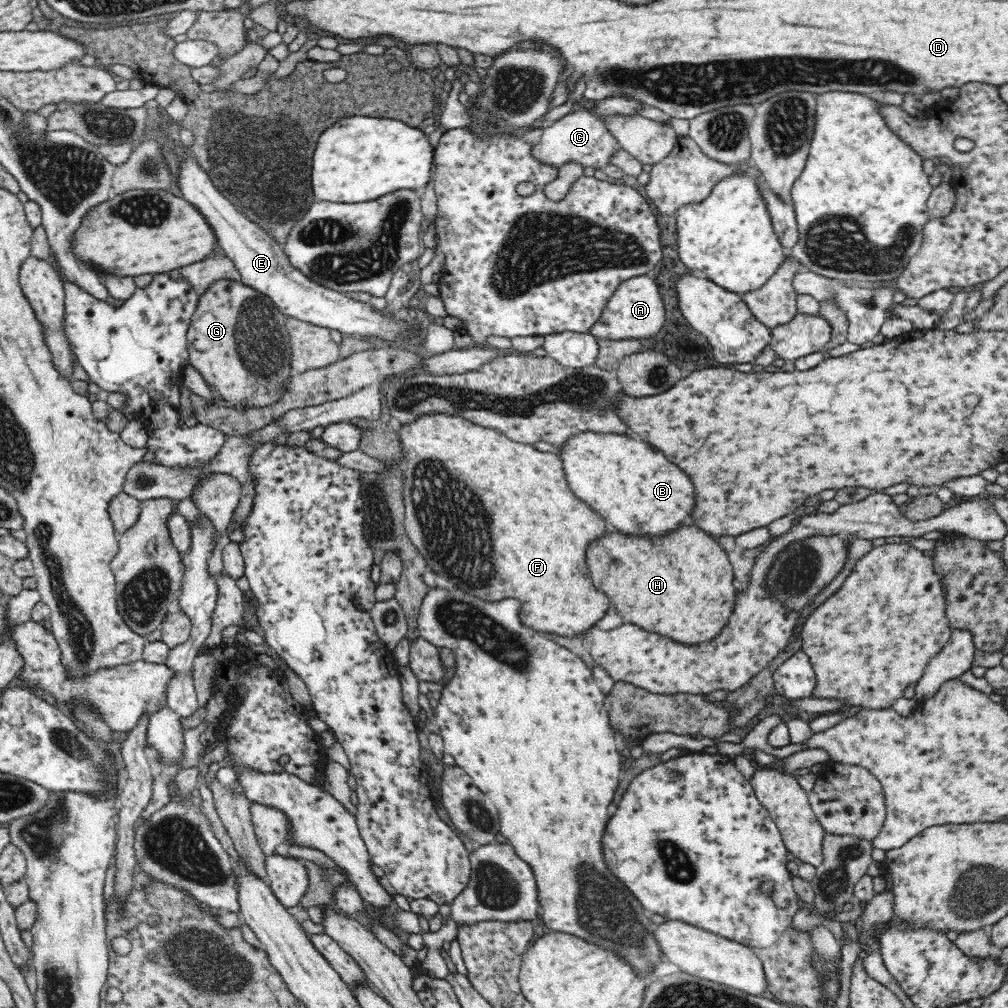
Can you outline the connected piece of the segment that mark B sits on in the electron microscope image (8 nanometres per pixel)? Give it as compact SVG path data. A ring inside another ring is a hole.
M584 432L570 438L559 456L564 463L564 472L570 489L576 496L580 496L580 500L590 504L618 532L640 537L660 537L662 534L673 533L681 526L695 524L693 510L697 504L696 487L692 479L648 442L624 434Z

